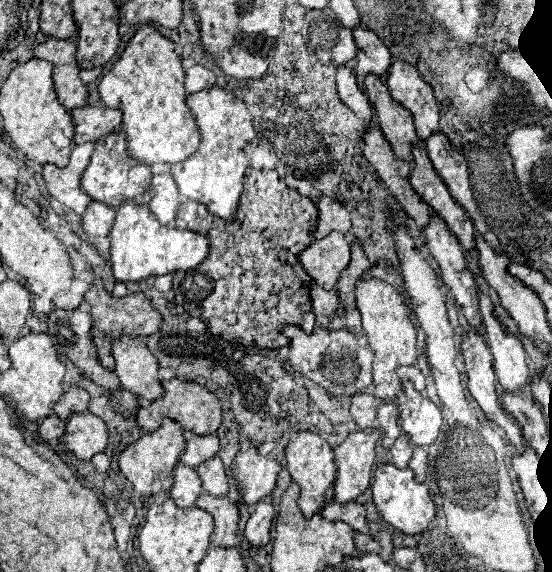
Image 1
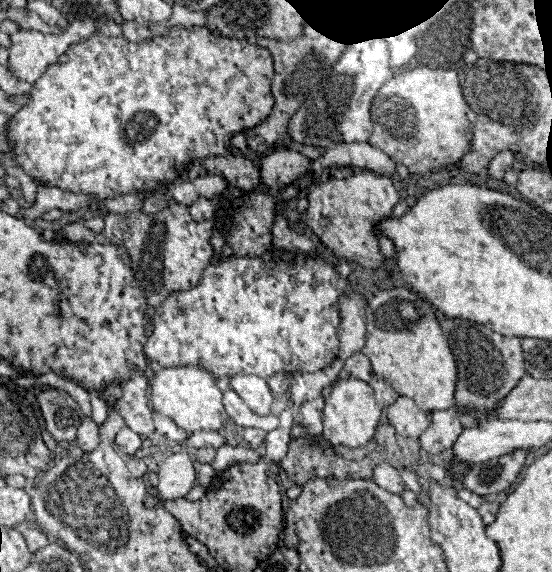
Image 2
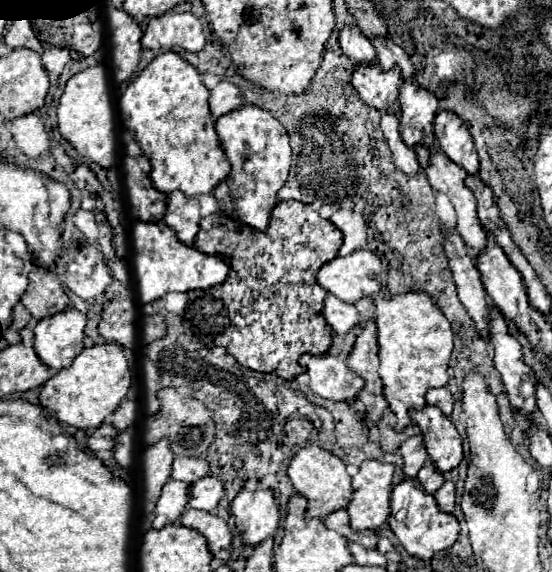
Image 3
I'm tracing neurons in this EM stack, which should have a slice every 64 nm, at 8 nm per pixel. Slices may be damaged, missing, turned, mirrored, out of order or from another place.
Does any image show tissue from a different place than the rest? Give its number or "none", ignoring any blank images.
2

